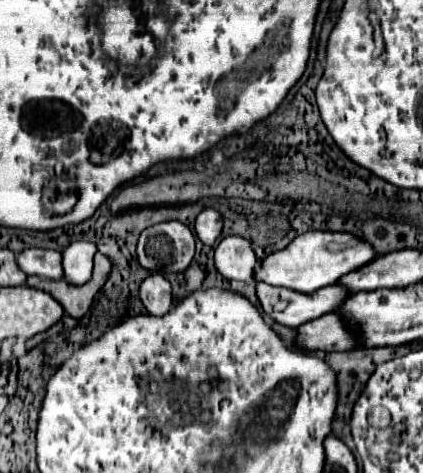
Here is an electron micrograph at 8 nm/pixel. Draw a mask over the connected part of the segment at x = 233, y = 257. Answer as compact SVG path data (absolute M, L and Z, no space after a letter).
M240 236L222 238L222 242L216 248L214 260L216 260L216 270L224 278L242 280L242 282L252 280L256 256L254 256L254 250L250 248L248 240L240 238Z

